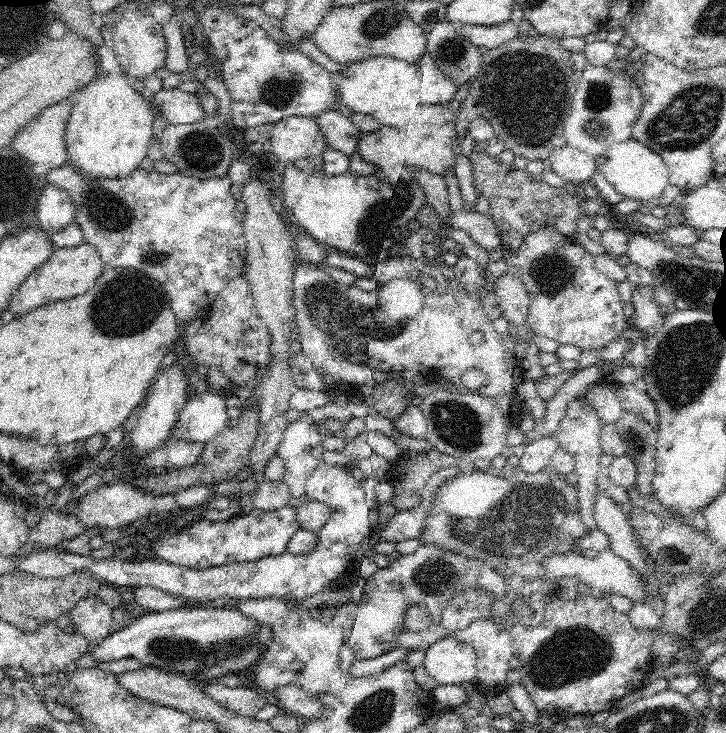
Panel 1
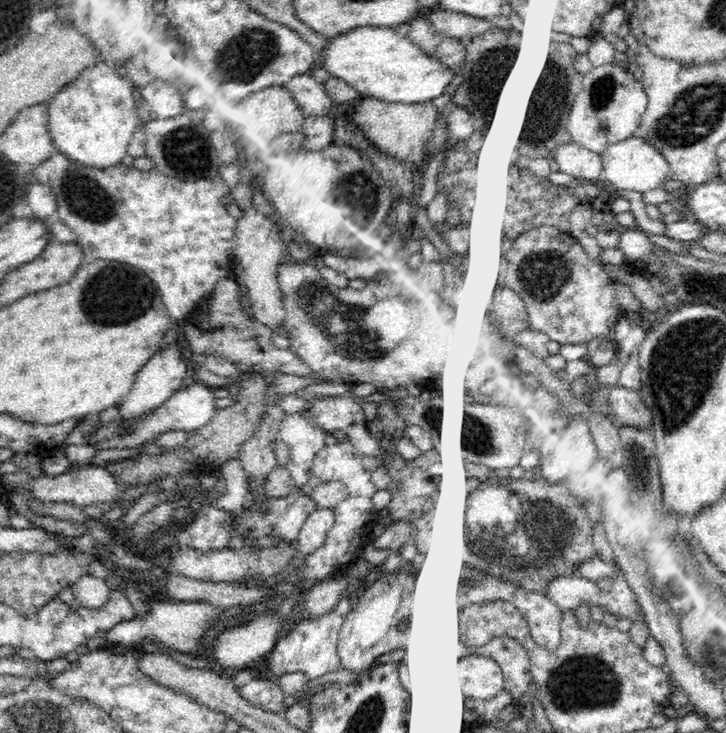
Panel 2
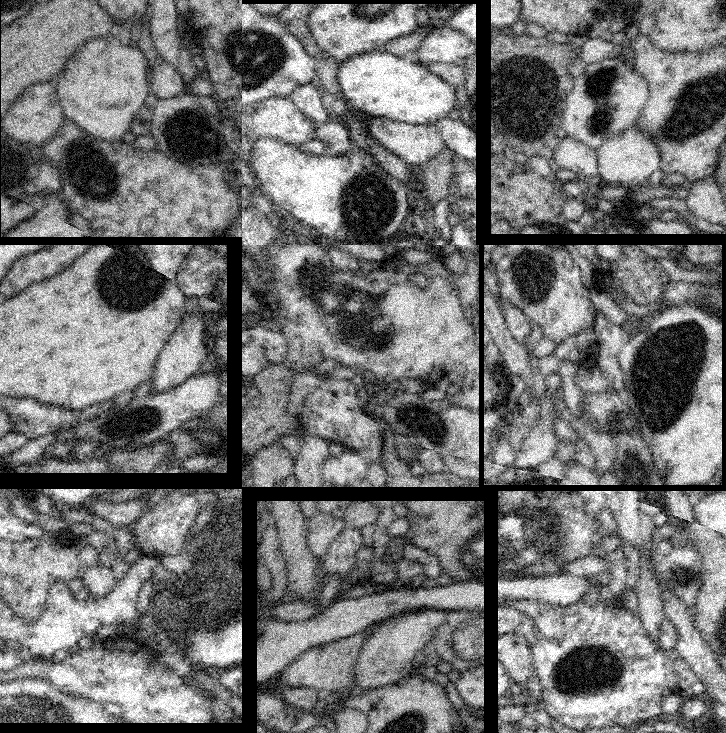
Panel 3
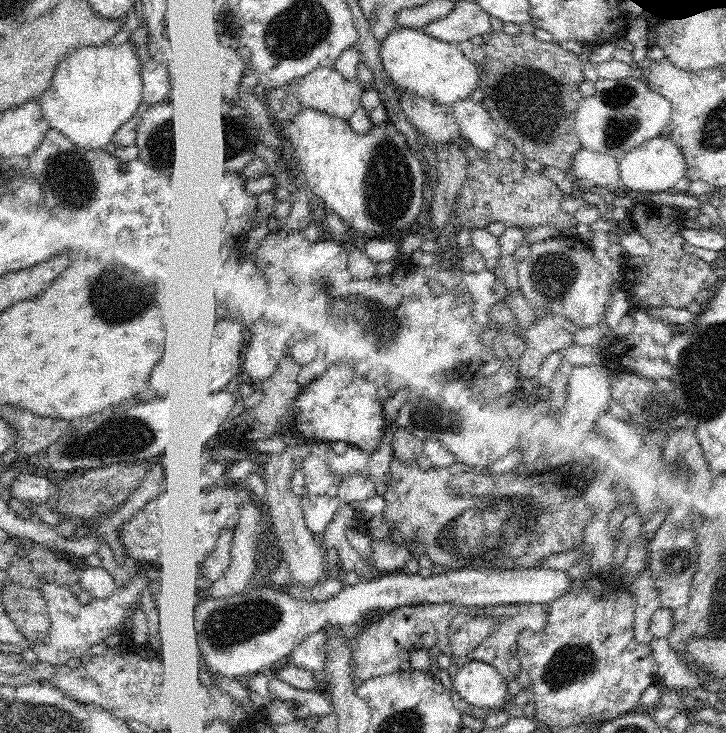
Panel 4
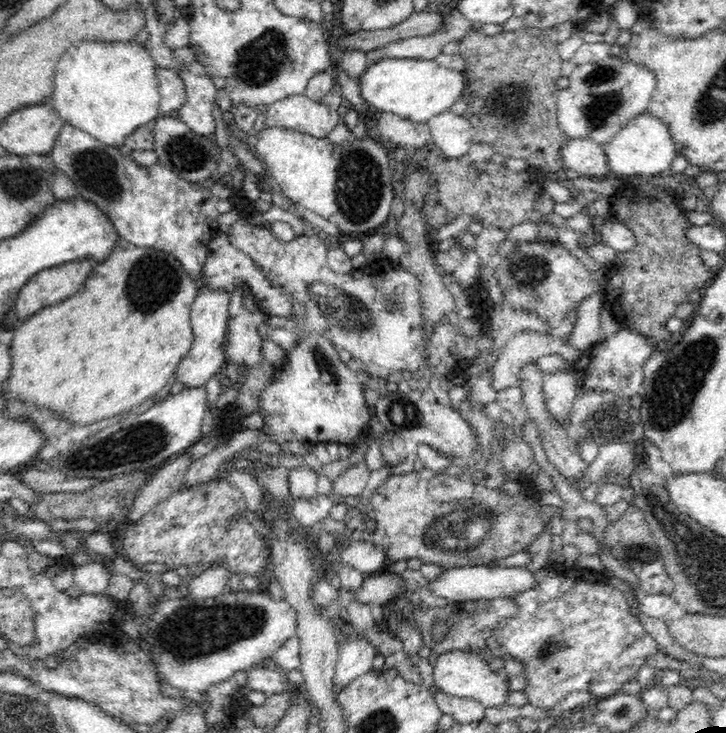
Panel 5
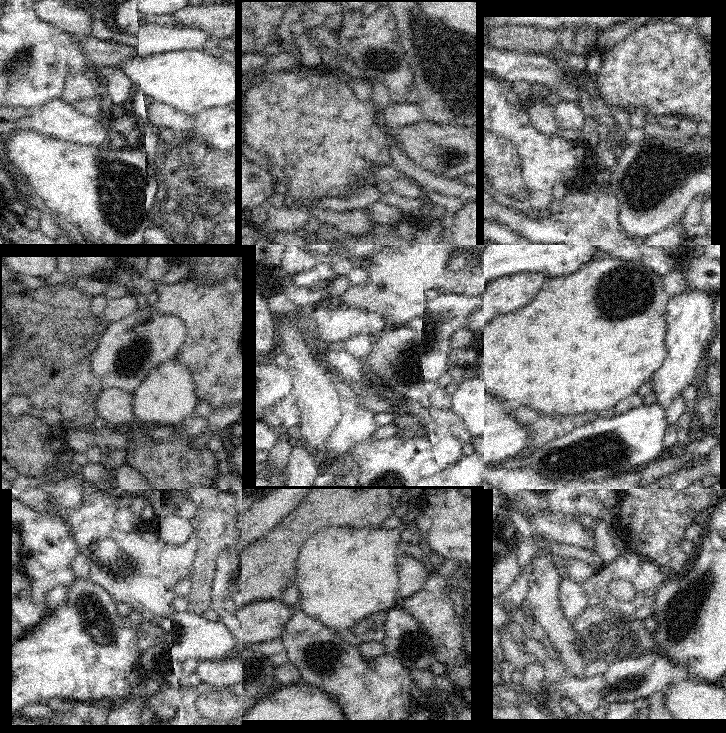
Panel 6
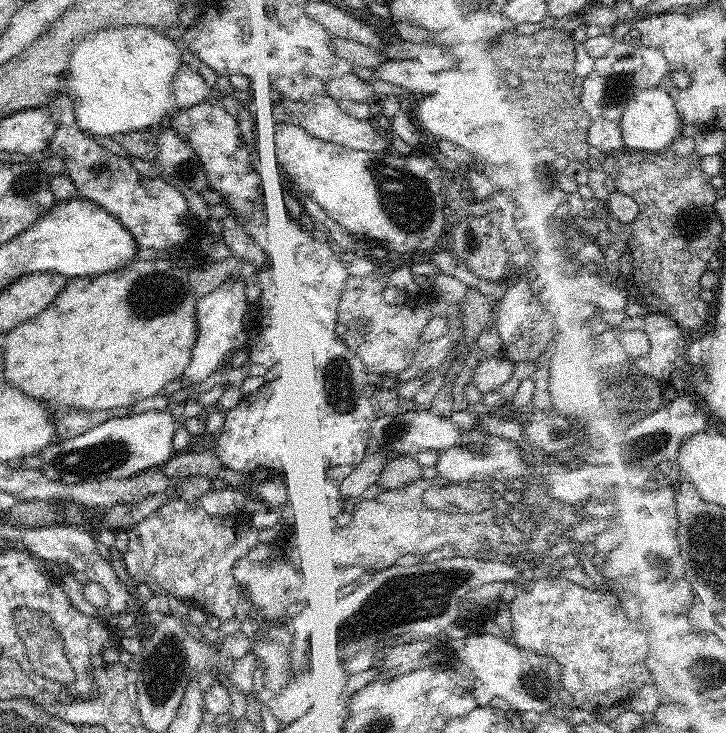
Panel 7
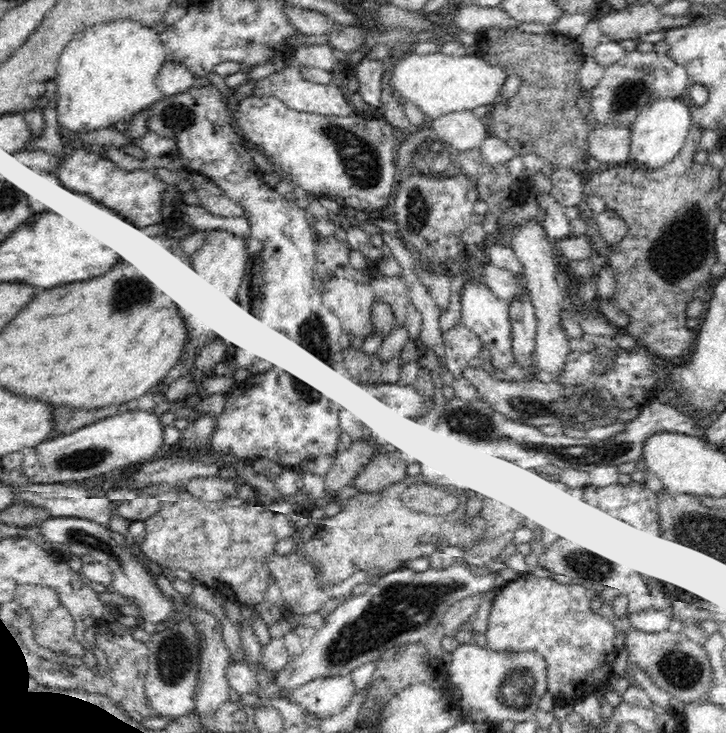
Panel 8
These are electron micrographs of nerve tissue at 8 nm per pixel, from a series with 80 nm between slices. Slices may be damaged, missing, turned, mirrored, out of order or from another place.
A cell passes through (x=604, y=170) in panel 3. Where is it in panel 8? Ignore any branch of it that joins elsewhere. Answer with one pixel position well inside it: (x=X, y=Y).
(x=661, y=131)

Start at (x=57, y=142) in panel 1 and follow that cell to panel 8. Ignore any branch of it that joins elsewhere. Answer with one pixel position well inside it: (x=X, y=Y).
(x=9, y=133)

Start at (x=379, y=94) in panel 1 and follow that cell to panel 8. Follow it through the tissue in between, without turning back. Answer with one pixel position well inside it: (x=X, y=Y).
(x=439, y=84)

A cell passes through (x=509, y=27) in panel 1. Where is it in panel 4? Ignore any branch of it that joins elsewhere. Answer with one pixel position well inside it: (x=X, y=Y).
(x=468, y=19)

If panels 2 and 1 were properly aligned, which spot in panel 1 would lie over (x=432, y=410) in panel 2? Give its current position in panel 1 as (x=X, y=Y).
(x=433, y=400)

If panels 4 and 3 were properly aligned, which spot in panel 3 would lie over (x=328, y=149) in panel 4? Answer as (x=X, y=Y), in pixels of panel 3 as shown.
(x=291, y=168)

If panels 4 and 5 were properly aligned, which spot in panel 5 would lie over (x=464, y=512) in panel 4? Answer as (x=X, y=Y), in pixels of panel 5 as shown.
(x=446, y=513)

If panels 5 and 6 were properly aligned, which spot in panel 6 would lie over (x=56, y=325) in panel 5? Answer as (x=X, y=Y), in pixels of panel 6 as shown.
(x=514, y=329)

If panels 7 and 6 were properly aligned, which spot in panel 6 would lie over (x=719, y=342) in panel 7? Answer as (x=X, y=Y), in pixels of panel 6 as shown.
(x=701, y=589)

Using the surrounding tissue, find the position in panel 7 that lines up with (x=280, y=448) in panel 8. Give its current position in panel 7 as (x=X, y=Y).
(x=277, y=456)

